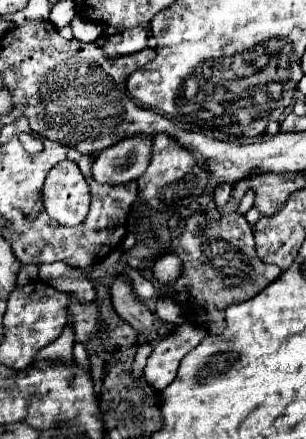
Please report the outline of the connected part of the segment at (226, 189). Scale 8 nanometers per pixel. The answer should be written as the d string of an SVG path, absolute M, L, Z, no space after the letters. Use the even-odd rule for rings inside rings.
M218 185L218 187L214 189L214 201L216 201L216 205L218 205L218 207L224 207L224 205L228 203L230 191L232 191L232 187L230 187L230 185Z

